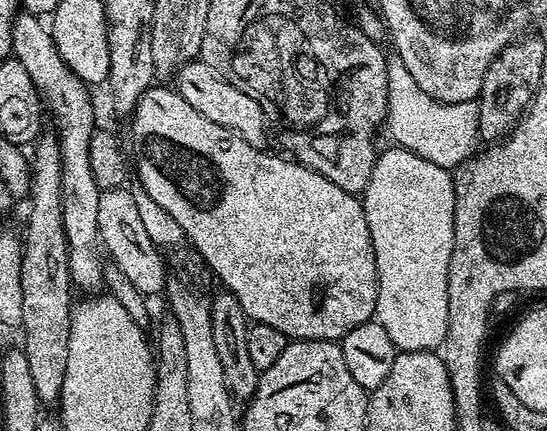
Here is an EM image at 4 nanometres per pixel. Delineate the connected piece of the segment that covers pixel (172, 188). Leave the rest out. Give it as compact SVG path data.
M151 87L146 90L138 99L135 112L131 114L128 122L130 123L127 144L130 146L131 160L134 162L134 177L141 181L142 187L146 189L150 198L154 199L155 203L158 203L160 208L164 208L170 218L178 223L184 232L187 244L200 254L211 276L213 273L214 276L220 277L221 283L224 284L221 286L232 293L234 299L238 299L238 303L242 303L242 311L248 316L249 322L275 327L277 331L282 331L282 335L297 341L318 339L339 342L347 333L354 331L354 327L373 320L376 312L377 287L375 253L364 218L361 198L357 194L342 191L342 187L330 183L330 179L326 179L312 169L307 169L305 165L287 156L275 157L274 154L268 153L269 151L255 149L234 131L226 127L218 127L218 123L206 119L206 115L198 115L198 111L194 111L194 107L190 107L190 103L186 103L186 99L182 99L182 95L172 87L168 89Z

